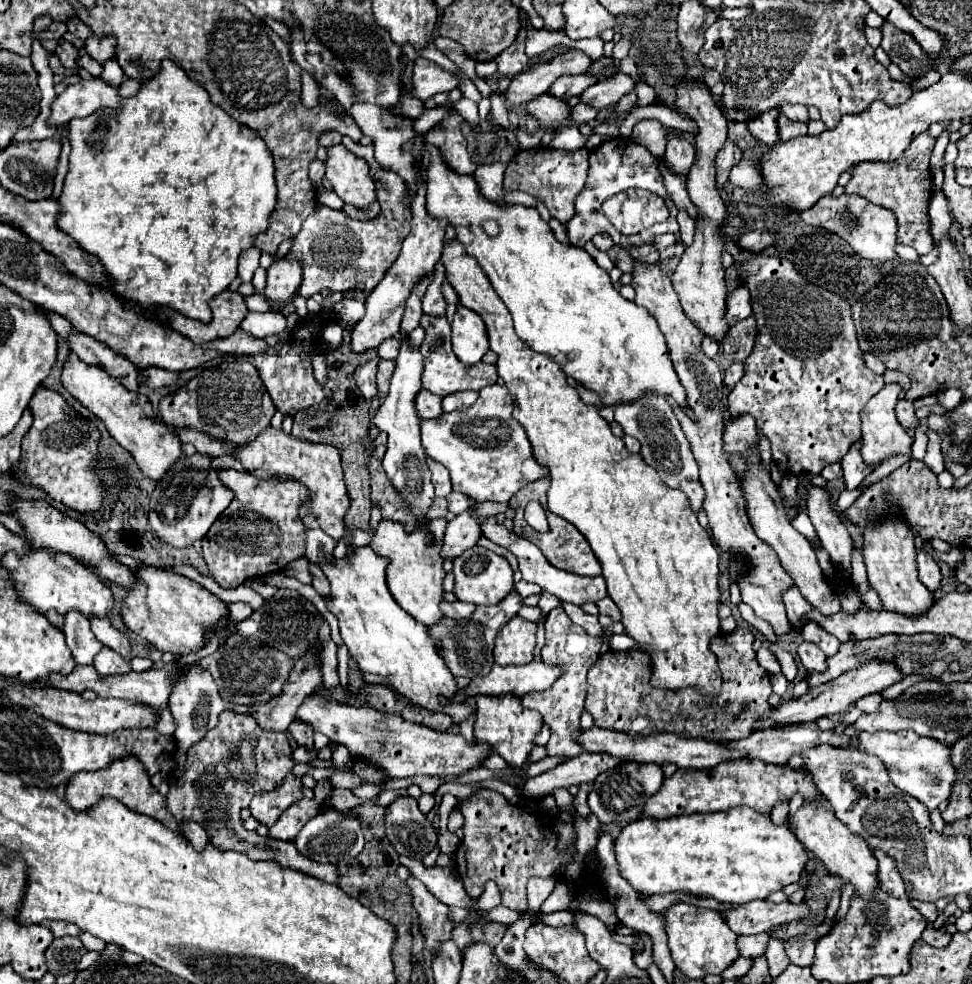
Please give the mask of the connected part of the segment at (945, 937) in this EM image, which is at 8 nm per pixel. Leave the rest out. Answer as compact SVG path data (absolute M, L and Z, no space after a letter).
M926 928L924 934L922 934L922 940L934 948L944 948L950 944L952 940L952 934L944 932L944 930L934 930L934 928Z

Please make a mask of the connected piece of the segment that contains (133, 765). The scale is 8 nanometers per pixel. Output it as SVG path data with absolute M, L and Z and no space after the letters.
M126 756L120 760L114 760L110 766L106 766L104 770L96 770L90 774L74 774L74 778L70 778L70 784L66 788L66 802L74 808L74 810L86 810L90 808L94 802L98 802L102 796L110 796L120 800L122 804L126 804L130 810L152 816L156 820L162 820L164 826L168 826L174 832L178 830L178 822L174 820L174 816L170 814L170 810L166 808L166 800L164 796L160 796L152 784L150 784L150 776L146 774L146 768L142 766L142 762L138 762L138 758L134 756Z

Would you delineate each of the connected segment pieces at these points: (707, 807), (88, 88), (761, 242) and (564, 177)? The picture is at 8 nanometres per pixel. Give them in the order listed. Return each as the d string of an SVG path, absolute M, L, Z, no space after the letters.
M732 760L710 770L676 770L670 778L664 778L662 788L648 798L640 818L664 820L692 812L718 812L734 806L748 806L756 812L770 814L776 802L790 800L796 792L800 792L806 802L816 802L820 796L814 790L814 782L810 782L810 774L806 770L770 766L762 760Z
M100 78L80 80L78 84L66 86L50 104L48 122L52 126L62 126L72 118L86 118L100 108L114 108L118 102L118 88L104 84Z
M752 230L742 234L737 240L737 245L743 250L760 252L776 240L776 233L768 230Z
M532 148L520 150L510 160L504 174L504 190L522 190L540 198L556 220L570 220L574 216L574 198L586 184L588 172L588 150L580 148L574 152L554 148Z

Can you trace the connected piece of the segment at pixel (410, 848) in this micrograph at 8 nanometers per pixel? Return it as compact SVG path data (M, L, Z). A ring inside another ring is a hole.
M410 796L390 804L386 814L386 836L400 856L418 860L430 854L438 842L438 834Z

